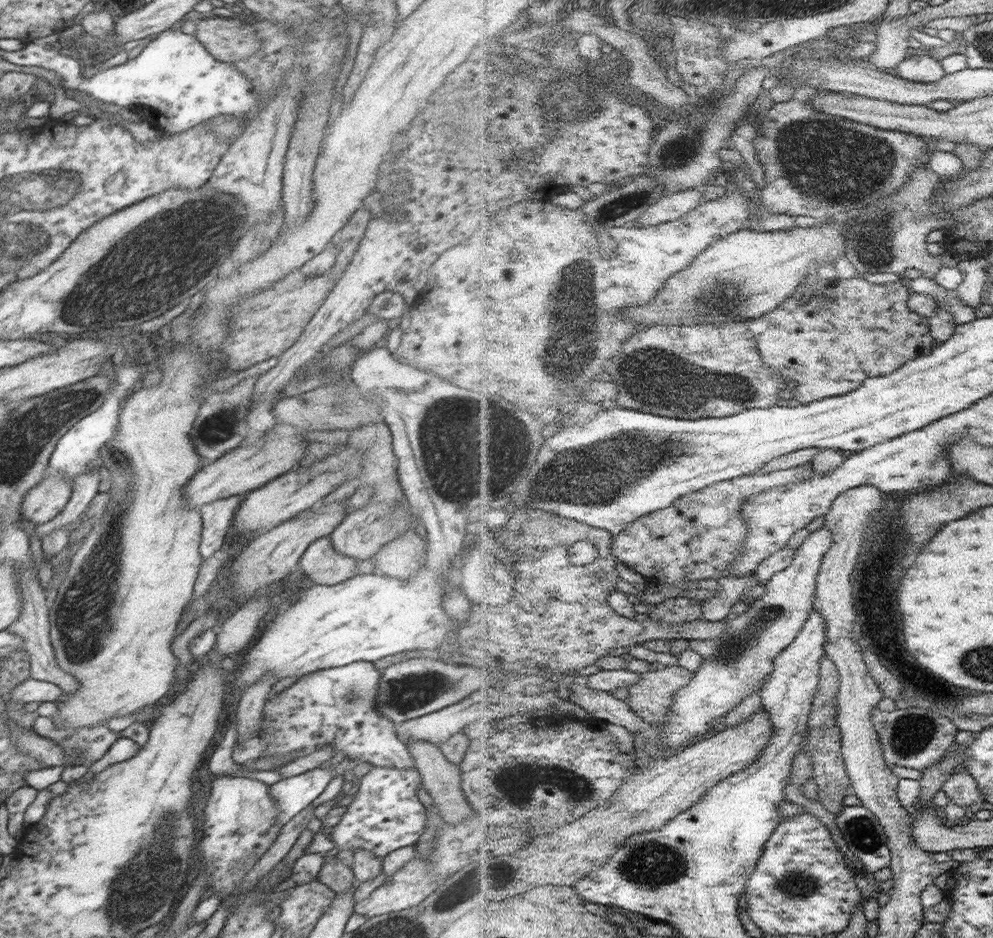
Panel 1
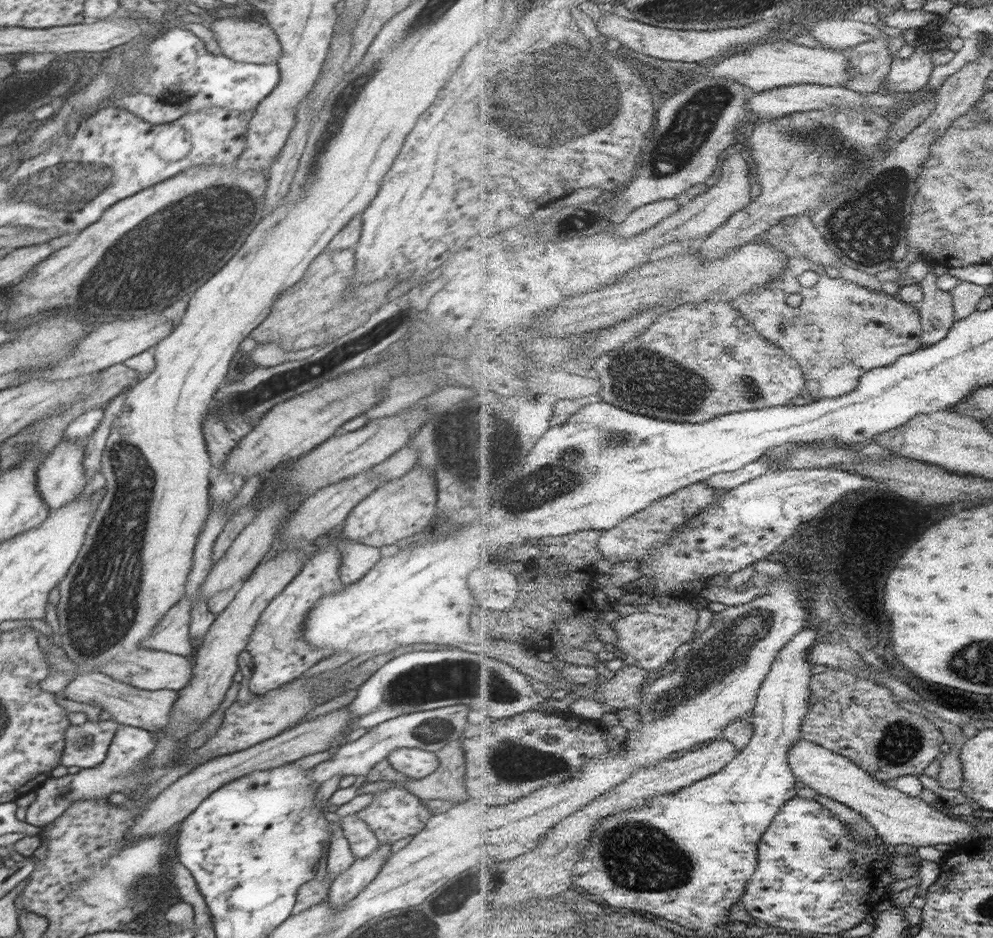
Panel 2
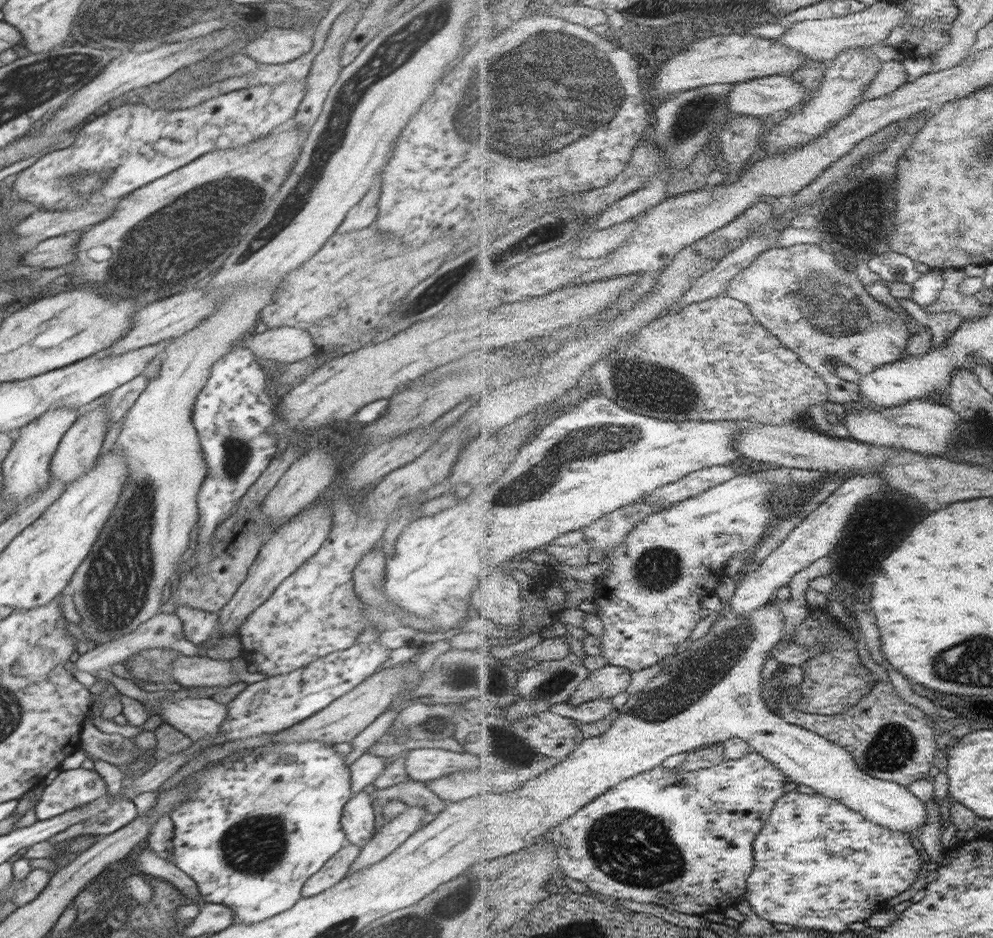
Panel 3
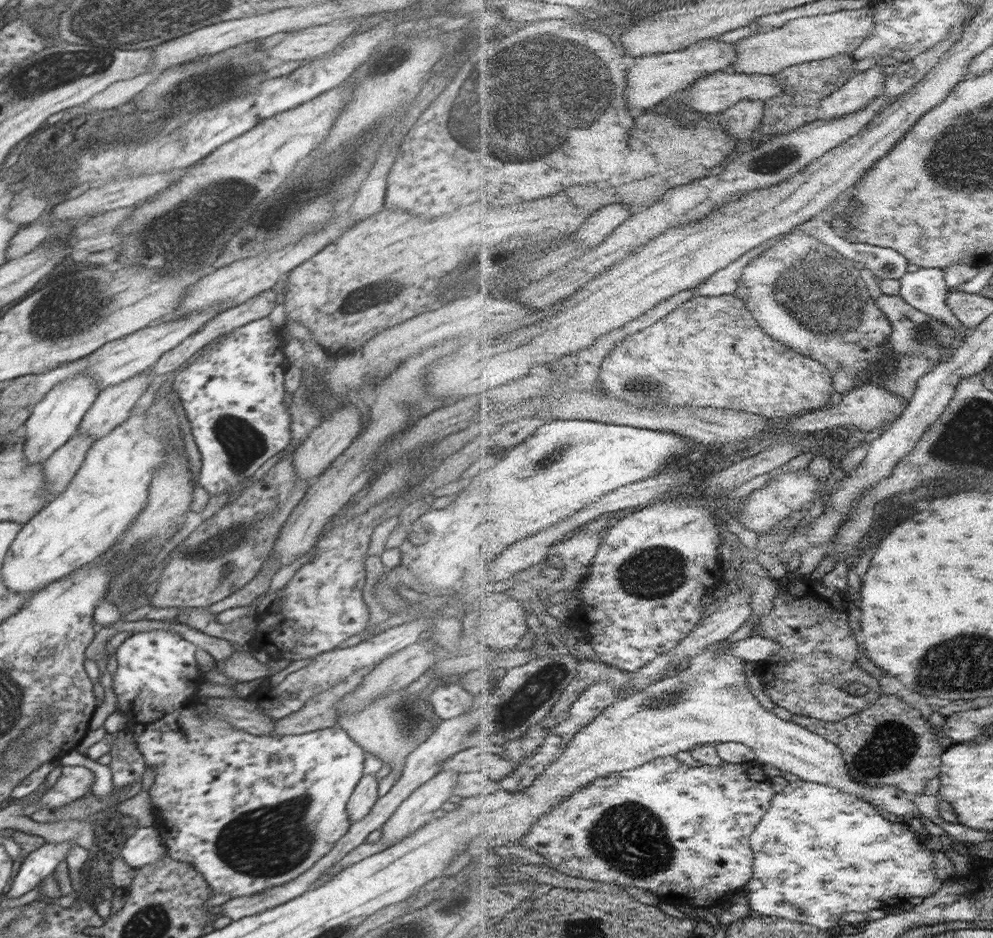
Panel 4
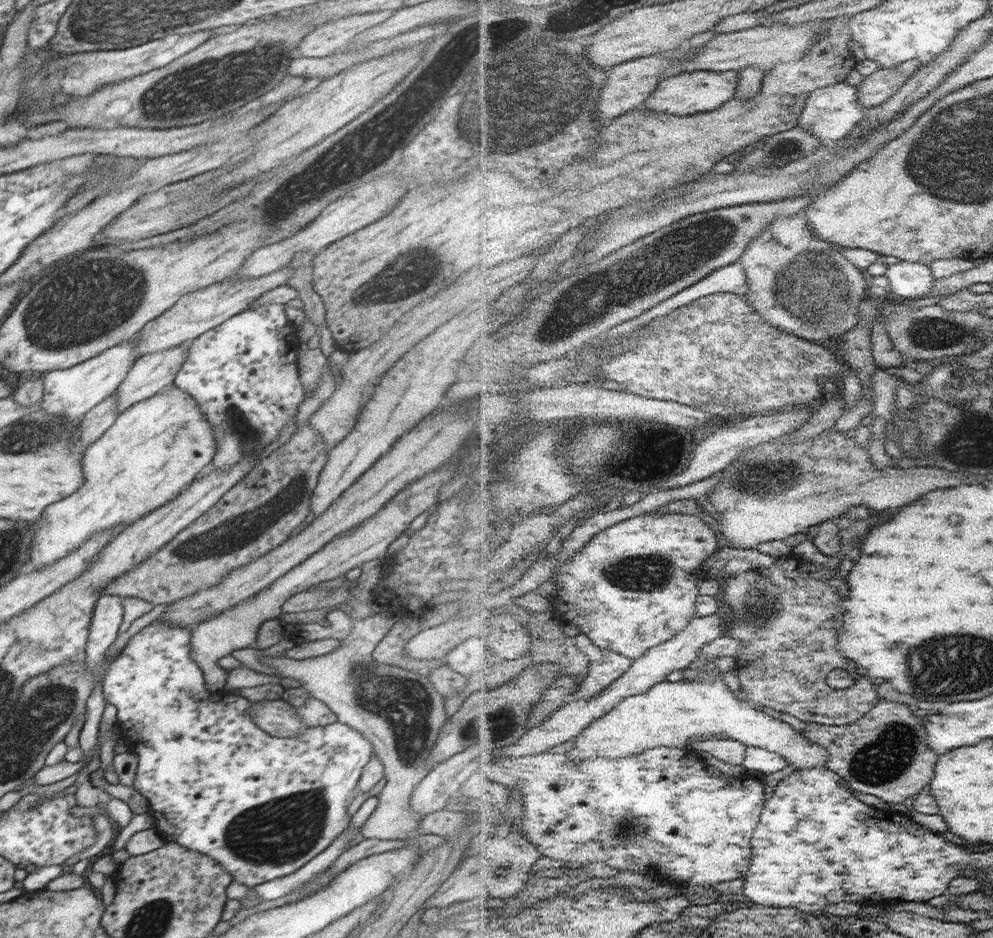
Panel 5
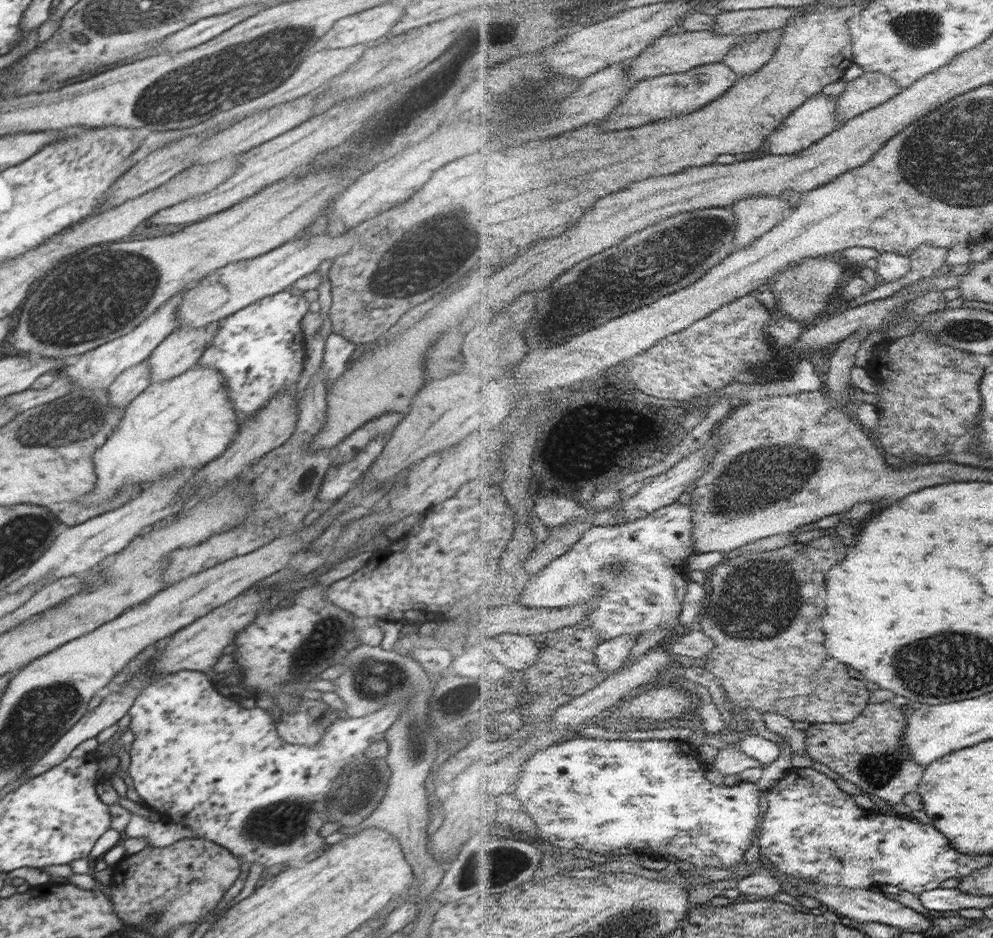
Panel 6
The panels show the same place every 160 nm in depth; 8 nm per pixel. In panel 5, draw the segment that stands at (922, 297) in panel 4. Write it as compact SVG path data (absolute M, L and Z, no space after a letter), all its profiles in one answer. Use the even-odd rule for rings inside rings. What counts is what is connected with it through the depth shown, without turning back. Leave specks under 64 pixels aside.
M910 260L892 264L886 276L891 280L894 297L898 299L921 298L929 294L936 279L929 266Z

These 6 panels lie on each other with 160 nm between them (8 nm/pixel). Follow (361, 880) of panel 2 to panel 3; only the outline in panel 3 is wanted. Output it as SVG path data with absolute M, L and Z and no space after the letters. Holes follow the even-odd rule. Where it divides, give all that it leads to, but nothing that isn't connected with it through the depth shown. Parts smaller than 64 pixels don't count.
M408 806L402 813L395 814L395 819L382 826L380 831L374 834L373 838L359 850L347 876L361 868L368 868L375 862L384 860L391 852L394 852L419 829L422 817L426 812L422 807Z

